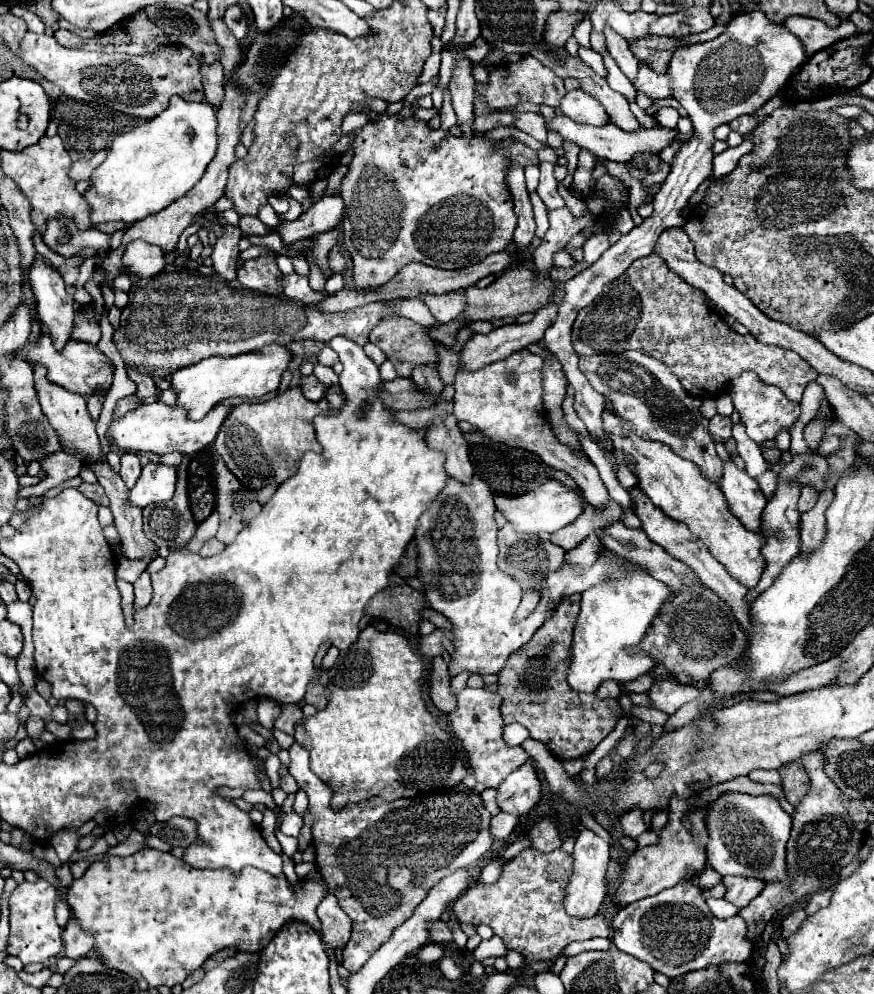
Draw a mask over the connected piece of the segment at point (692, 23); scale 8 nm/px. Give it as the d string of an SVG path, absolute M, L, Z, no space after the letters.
M688 7L672 15L662 15L656 23L650 25L650 33L668 35L668 37L686 37L692 33L708 31L712 25L714 25L714 19L710 15L710 9L698 7L692 11L692 7Z

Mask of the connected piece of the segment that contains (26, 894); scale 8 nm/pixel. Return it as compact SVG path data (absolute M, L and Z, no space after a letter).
M38 879L36 883L22 881L10 895L10 939L8 939L8 953L14 957L20 957L24 965L30 963L44 963L50 957L58 957L64 949L62 943L62 929L56 923L56 889L44 881Z

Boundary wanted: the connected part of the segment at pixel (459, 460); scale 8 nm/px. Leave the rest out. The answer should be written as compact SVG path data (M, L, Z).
M450 415L446 419L436 419L436 423L426 433L426 443L432 449L440 449L446 453L446 473L458 483L470 483L474 477L474 467L470 463L468 445L456 425L456 417Z

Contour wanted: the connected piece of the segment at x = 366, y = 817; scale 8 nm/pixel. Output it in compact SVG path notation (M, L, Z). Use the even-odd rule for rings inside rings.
M294 743L288 753L288 771L310 799L308 811L314 817L312 843L316 847L316 869L338 897L344 913L352 919L352 937L344 945L342 965L354 973L414 913L418 903L442 877L476 863L492 847L492 815L486 811L480 793L464 785L412 799L384 801L376 797L364 803L348 803L340 811L334 811L330 807L334 791L312 773L308 751ZM384 859L392 859L392 863L384 867Z

